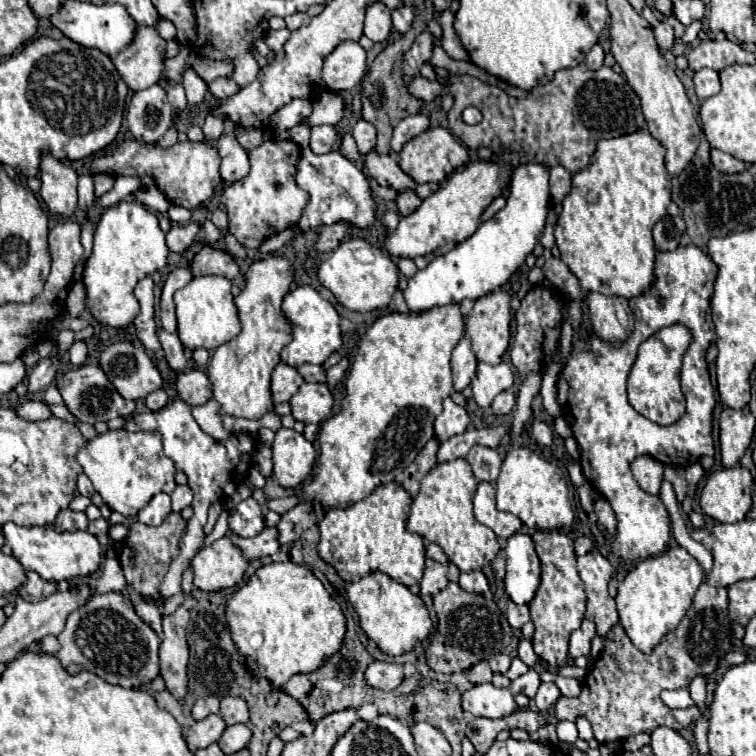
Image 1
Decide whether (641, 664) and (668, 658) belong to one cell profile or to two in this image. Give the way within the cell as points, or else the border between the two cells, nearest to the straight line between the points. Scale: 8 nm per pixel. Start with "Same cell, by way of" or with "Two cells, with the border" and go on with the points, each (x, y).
Same cell, by way of (662, 674), (666, 665)

